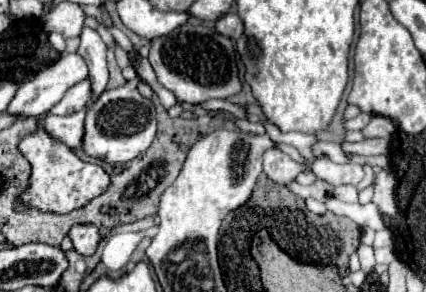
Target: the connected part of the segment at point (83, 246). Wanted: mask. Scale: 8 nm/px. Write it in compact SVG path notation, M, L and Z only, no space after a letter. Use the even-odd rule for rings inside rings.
M74 225L68 233L68 237L74 243L74 249L80 255L94 255L98 243L100 243L100 233L98 227L94 225Z

